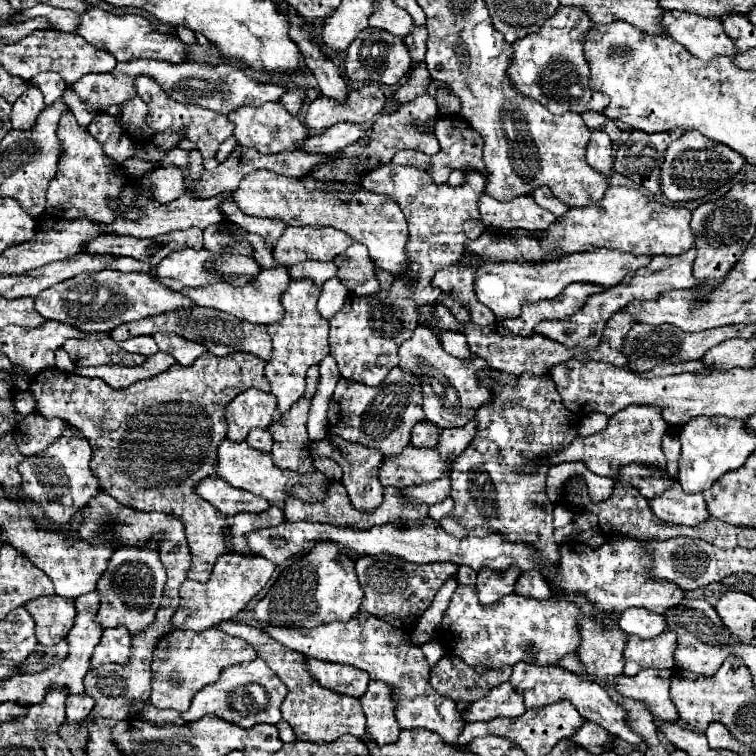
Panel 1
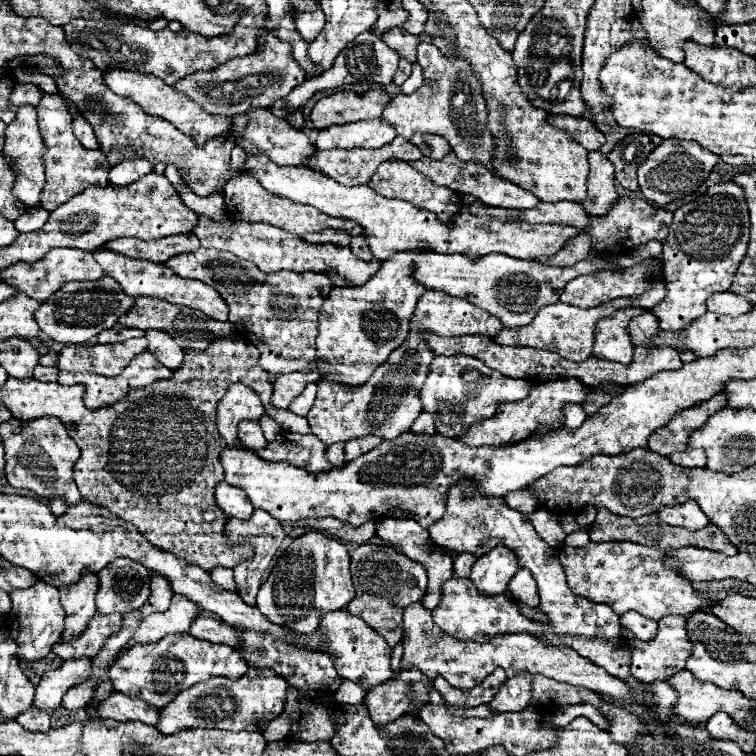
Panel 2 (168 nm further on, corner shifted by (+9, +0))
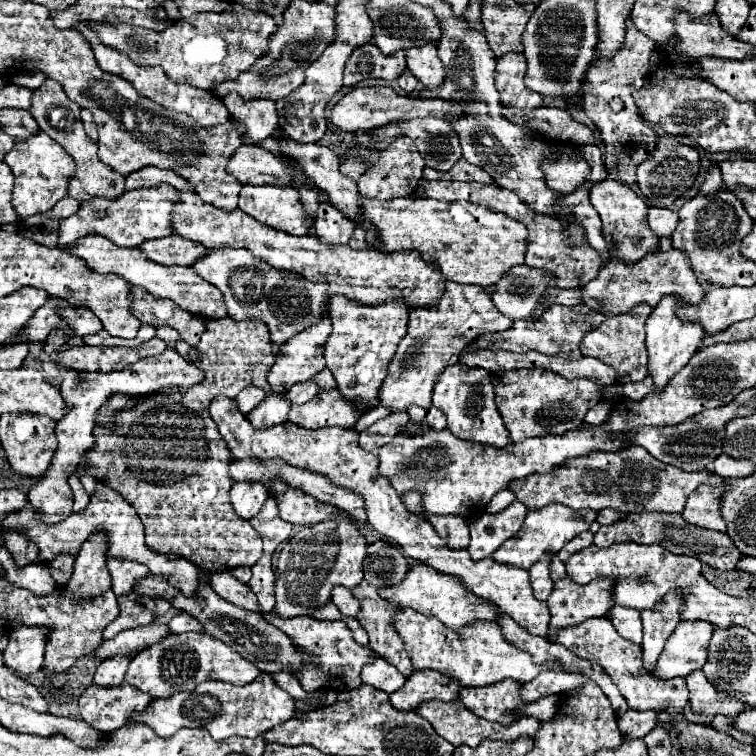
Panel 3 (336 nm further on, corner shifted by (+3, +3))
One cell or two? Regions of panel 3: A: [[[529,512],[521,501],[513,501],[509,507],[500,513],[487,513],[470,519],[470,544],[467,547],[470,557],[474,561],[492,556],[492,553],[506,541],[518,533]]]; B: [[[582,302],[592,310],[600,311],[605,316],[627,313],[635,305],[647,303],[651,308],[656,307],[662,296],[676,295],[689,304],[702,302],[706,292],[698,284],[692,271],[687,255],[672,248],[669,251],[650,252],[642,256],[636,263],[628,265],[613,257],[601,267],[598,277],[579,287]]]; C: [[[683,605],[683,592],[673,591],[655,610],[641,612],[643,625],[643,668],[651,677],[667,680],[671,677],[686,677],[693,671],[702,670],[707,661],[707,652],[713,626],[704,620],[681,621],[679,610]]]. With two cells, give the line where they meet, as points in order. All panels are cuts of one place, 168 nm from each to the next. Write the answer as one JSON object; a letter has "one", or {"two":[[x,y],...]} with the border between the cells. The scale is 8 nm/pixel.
{"A":"one","B":"one","C":{"two":[[680,620],[666,638],[653,666],[647,671]]}}

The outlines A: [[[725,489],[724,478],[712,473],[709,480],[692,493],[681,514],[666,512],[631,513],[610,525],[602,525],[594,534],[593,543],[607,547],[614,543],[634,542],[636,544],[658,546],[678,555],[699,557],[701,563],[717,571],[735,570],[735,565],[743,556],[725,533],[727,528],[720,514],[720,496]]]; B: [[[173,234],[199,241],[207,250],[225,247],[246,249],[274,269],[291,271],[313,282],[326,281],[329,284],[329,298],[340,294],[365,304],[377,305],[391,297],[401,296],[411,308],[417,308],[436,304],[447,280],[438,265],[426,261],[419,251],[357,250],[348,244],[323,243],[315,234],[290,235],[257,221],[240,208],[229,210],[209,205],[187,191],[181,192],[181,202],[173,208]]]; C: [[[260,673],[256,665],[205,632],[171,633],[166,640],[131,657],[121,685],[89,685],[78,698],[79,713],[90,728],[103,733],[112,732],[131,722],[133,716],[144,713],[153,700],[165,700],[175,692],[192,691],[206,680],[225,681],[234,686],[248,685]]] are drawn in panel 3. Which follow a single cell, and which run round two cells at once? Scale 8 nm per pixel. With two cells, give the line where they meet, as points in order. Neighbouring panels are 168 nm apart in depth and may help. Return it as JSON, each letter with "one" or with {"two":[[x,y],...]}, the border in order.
{"A":{"two":[[681,514],[691,524],[724,532]]},"B":"one","C":{"two":[[123,682],[147,692],[153,699]]}}

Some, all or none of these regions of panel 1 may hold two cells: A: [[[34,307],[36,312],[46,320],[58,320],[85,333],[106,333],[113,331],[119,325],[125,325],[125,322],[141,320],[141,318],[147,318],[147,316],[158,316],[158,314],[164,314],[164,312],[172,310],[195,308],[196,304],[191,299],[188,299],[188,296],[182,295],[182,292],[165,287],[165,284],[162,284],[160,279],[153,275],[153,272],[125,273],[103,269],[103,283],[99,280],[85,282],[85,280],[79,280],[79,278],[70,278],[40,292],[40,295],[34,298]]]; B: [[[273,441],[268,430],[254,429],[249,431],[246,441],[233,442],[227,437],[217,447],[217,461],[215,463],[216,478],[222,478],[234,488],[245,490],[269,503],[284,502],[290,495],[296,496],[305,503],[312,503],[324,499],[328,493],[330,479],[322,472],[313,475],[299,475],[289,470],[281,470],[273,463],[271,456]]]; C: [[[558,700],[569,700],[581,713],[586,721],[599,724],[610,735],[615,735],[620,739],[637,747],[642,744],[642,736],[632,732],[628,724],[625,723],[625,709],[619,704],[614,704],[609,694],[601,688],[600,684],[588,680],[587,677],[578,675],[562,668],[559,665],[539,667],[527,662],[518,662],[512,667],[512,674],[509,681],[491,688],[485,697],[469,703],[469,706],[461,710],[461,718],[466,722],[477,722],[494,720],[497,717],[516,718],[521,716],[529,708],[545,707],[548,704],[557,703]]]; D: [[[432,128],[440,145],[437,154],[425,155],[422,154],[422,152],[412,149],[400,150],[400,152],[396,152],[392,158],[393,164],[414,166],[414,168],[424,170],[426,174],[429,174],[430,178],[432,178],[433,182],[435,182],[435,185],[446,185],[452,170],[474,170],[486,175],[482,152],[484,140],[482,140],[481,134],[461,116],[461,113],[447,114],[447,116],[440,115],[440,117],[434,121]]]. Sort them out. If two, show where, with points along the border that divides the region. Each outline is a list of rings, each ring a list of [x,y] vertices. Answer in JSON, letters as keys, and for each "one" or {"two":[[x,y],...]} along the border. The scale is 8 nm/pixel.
{"A":"one","B":{"two":[[245,441],[255,449],[269,453]]},"C":{"two":[[509,681],[512,687],[520,694],[524,705],[528,708]]},"D":"one"}

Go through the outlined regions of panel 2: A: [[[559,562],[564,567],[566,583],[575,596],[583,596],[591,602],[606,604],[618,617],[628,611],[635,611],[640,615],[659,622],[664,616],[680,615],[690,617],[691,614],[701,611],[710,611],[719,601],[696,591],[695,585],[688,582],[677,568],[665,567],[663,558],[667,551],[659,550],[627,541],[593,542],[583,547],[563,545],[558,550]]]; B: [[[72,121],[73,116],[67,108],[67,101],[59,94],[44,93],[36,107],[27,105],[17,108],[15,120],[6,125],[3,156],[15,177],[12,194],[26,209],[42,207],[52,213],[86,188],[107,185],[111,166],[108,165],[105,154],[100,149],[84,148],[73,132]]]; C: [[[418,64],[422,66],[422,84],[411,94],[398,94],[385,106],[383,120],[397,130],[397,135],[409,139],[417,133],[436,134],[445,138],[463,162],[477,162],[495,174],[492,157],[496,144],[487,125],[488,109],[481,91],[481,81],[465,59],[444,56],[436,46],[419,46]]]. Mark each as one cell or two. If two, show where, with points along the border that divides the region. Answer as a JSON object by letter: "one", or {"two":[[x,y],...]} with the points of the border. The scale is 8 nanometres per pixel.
{"A":"one","B":{"two":[[35,107],[36,122],[44,144],[44,185],[40,192],[41,206]]},"C":"one"}

